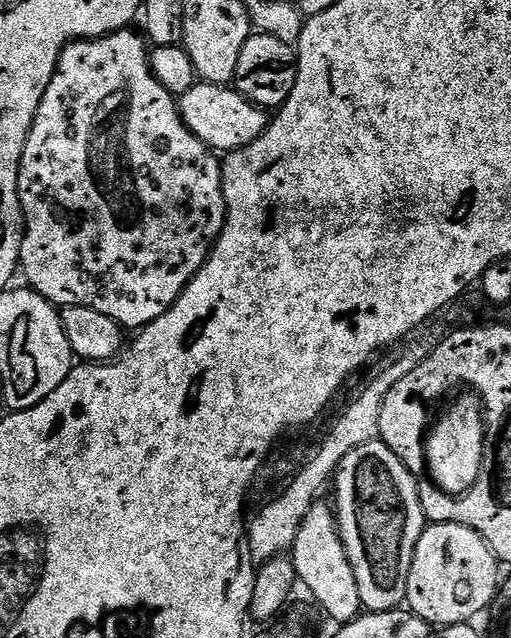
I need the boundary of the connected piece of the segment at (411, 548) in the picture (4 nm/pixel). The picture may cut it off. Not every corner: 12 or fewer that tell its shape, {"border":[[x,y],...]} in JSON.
{"border":[[379,439],[344,455],[332,504],[362,608],[406,599],[419,482]]}

